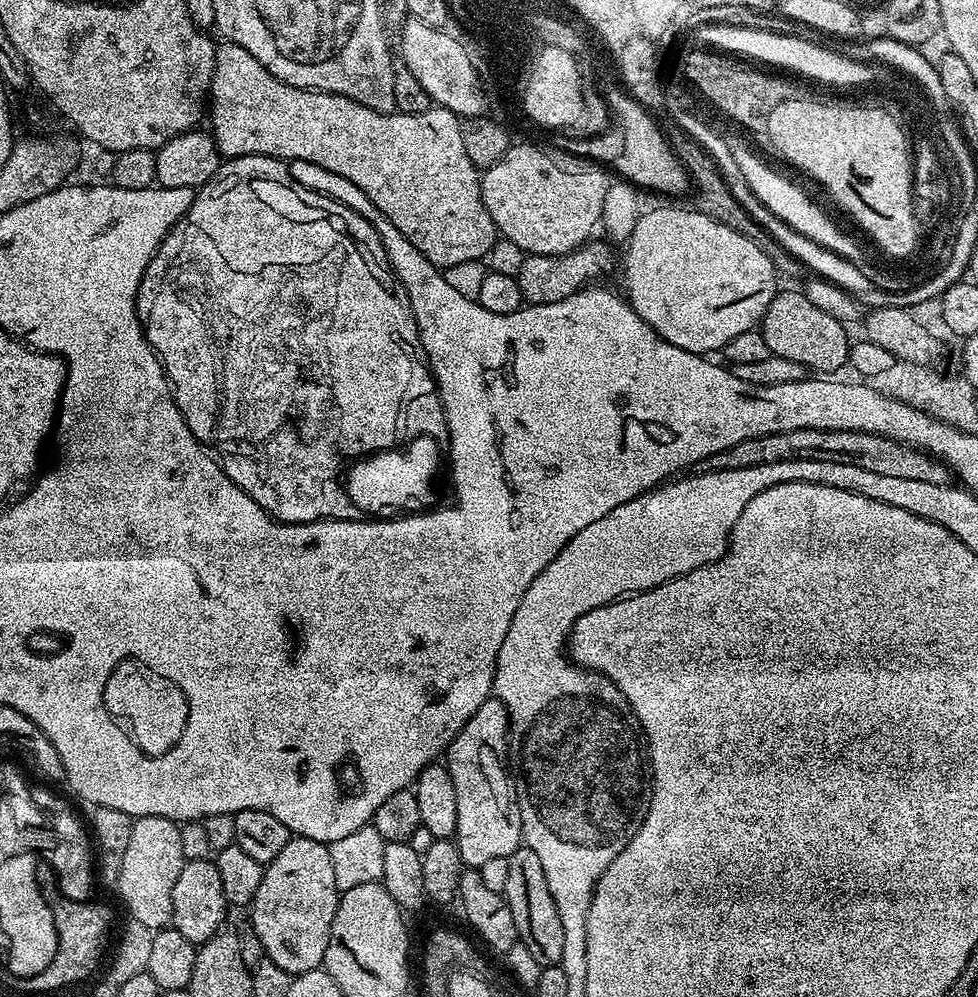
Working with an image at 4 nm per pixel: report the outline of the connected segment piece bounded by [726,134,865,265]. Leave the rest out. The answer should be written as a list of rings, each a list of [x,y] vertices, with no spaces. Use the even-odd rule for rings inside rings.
[[[730,134],[730,138],[726,138],[726,140],[732,146],[751,190],[776,217],[804,237],[810,238],[815,244],[822,245],[844,260],[850,261],[852,265],[865,256],[863,248],[860,248],[846,233],[842,232],[837,224],[798,185],[770,168],[770,164],[766,160],[758,161],[756,158],[752,158],[734,134]]]

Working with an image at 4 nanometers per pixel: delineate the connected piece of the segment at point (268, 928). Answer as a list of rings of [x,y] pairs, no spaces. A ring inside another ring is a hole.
[[[301,836],[288,839],[278,858],[266,865],[258,894],[254,894],[250,905],[252,932],[264,947],[263,955],[272,960],[274,966],[282,966],[282,970],[293,974],[321,967],[328,931],[341,895],[335,884],[329,845]]]

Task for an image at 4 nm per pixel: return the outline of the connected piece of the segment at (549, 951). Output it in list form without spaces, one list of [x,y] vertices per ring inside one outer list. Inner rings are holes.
[[[521,846],[508,857],[508,865],[510,875],[502,895],[508,901],[519,943],[524,944],[542,966],[559,965],[564,945],[562,918],[558,918],[558,906],[550,894],[550,886],[546,886],[546,874],[542,874],[542,862],[538,862],[538,854]]]

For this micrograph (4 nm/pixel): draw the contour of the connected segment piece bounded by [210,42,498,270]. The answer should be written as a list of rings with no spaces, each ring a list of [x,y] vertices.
[[[221,43],[216,50],[216,61],[214,62],[214,78],[212,79],[212,90],[210,93],[210,116],[212,112],[212,128],[210,135],[216,142],[216,148],[221,157],[235,158],[237,156],[273,156],[276,160],[291,162],[301,160],[302,162],[314,162],[314,166],[322,166],[322,170],[331,170],[334,174],[342,174],[349,182],[354,182],[370,202],[374,202],[377,208],[387,220],[394,225],[405,238],[408,239],[418,251],[423,254],[431,264],[443,270],[450,266],[456,266],[458,262],[470,262],[471,260],[483,261],[484,255],[495,246],[498,241],[498,233],[486,206],[482,202],[480,193],[481,173],[466,158],[466,150],[462,143],[462,130],[460,129],[461,117],[455,116],[450,110],[439,106],[429,106],[425,112],[379,112],[370,110],[370,106],[362,106],[345,96],[330,94],[329,92],[311,92],[308,88],[295,88],[270,74],[254,54],[242,50],[237,44]]]

